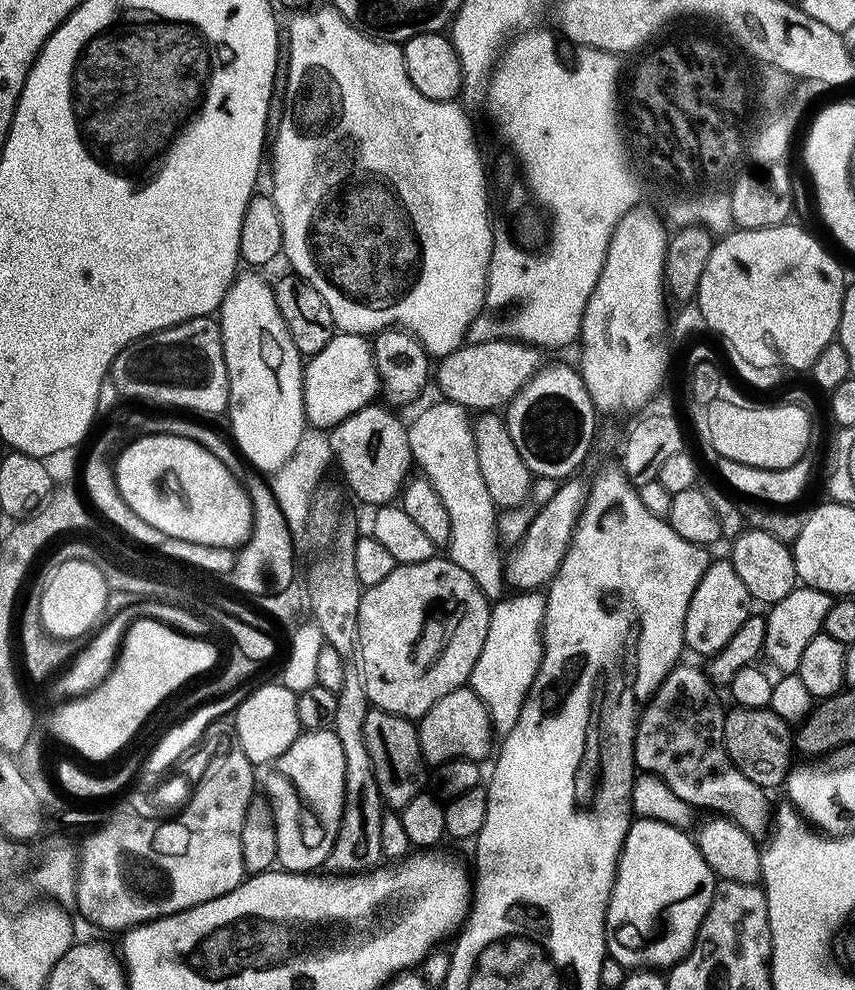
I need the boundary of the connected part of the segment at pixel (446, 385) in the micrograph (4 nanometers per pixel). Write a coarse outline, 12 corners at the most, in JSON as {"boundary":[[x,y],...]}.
{"boundary":[[519,340],[453,347],[440,396],[476,414],[507,409],[542,367]]}

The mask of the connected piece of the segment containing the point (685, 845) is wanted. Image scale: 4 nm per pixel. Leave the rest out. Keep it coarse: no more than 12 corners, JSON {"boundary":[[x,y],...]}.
{"boundary":[[633,819],[604,919],[611,959],[668,970],[718,878],[683,828]]}

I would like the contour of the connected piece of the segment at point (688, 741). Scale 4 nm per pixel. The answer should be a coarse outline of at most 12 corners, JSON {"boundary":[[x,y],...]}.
{"boundary":[[677,664],[640,712],[636,767],[762,840],[769,793],[726,754],[707,678]]}

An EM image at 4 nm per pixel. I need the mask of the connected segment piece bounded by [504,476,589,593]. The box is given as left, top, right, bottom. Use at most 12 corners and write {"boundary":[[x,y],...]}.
{"boundary":[[565,479],[529,519],[505,563],[505,585],[551,583],[588,499],[586,480]]}

